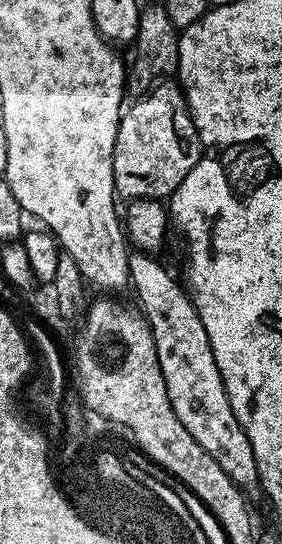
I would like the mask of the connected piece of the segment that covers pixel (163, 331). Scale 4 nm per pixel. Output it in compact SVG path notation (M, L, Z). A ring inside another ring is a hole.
M130 250L129 280L140 303L139 309L151 329L156 357L159 359L173 412L195 441L198 441L235 481L249 502L256 503L261 499L263 501L264 487L261 484L254 450L251 449L251 443L239 425L234 410L231 409L222 373L215 365L215 357L211 353L211 345L202 319L194 309L188 292L183 287L181 289L170 273L154 259L154 256L146 252Z

